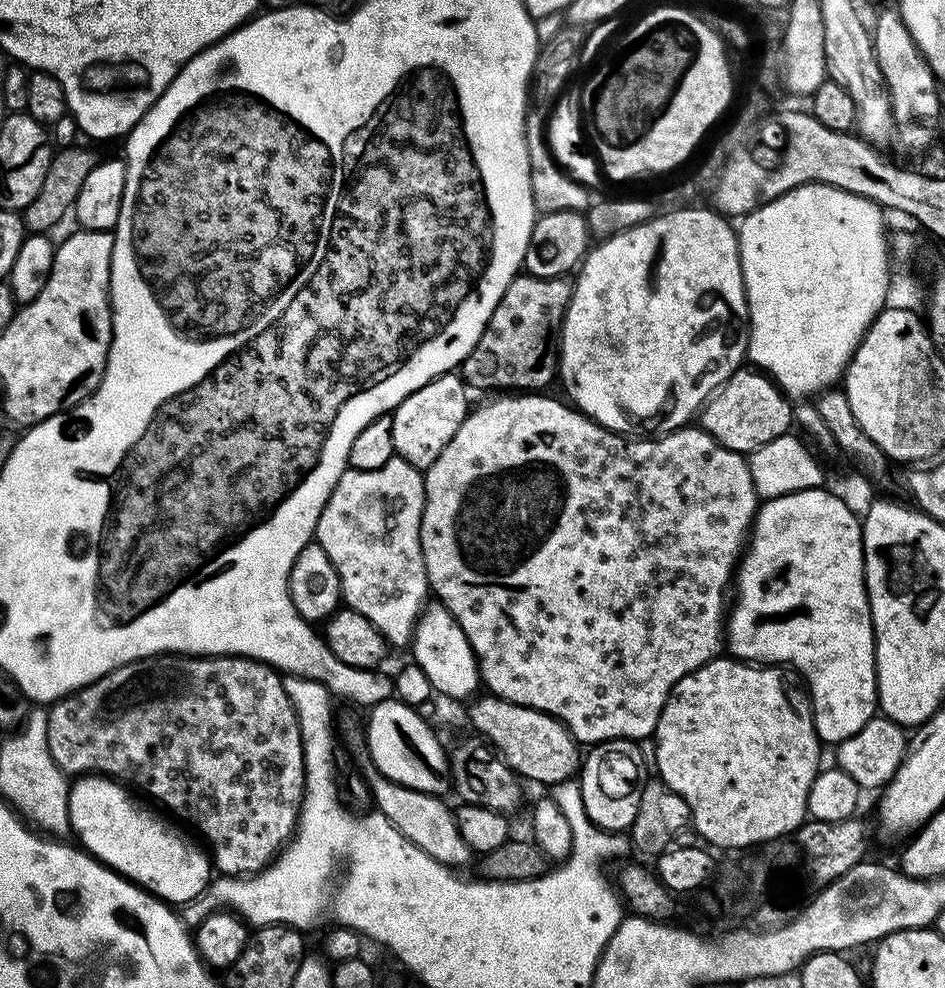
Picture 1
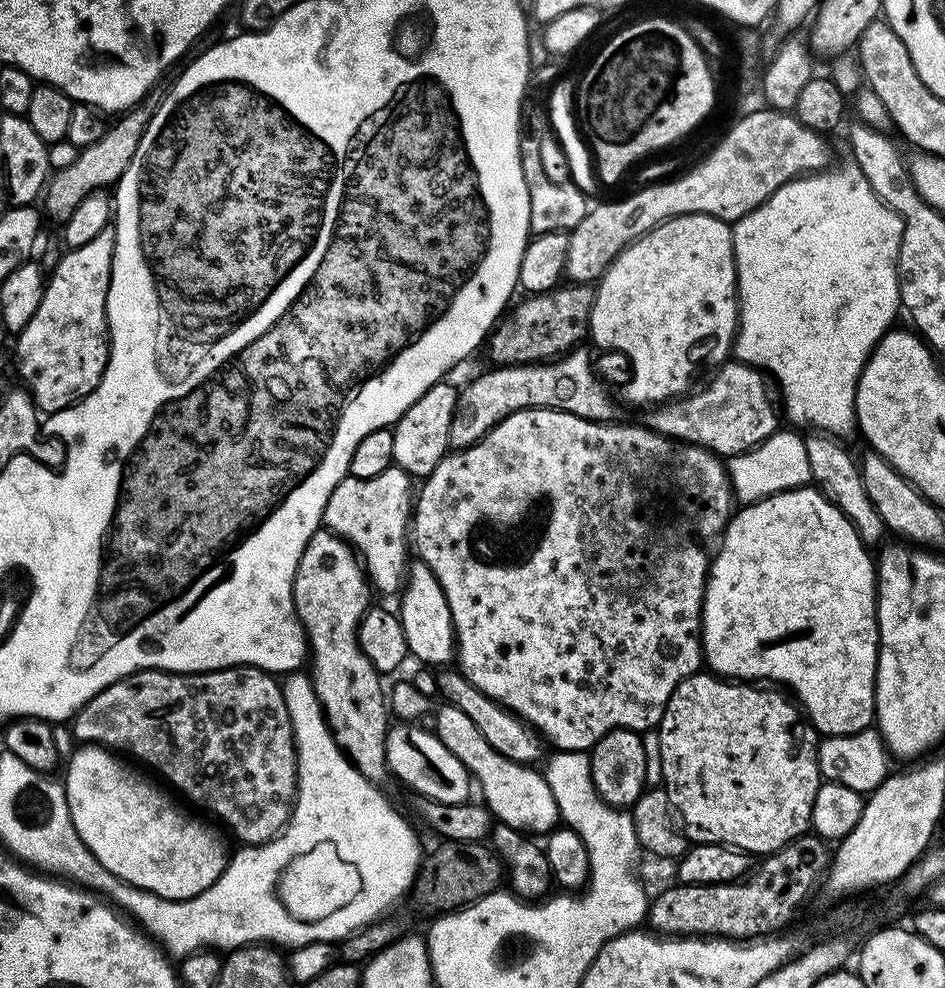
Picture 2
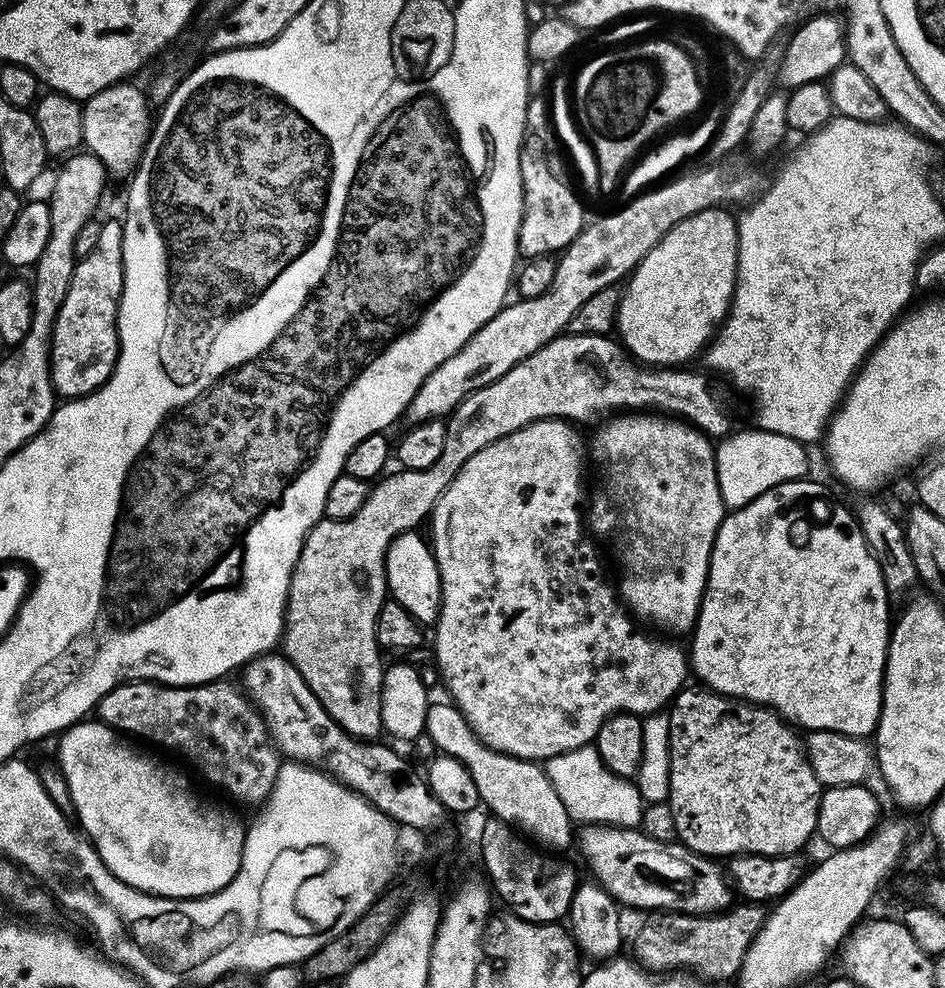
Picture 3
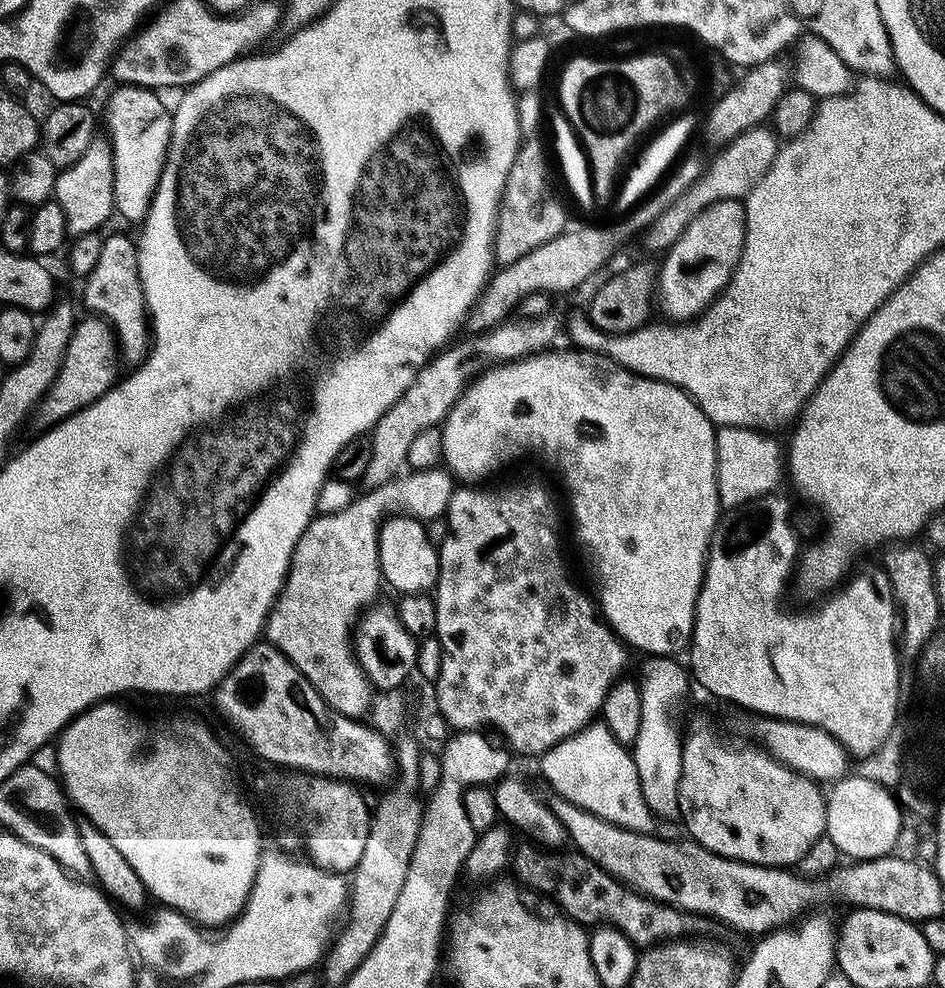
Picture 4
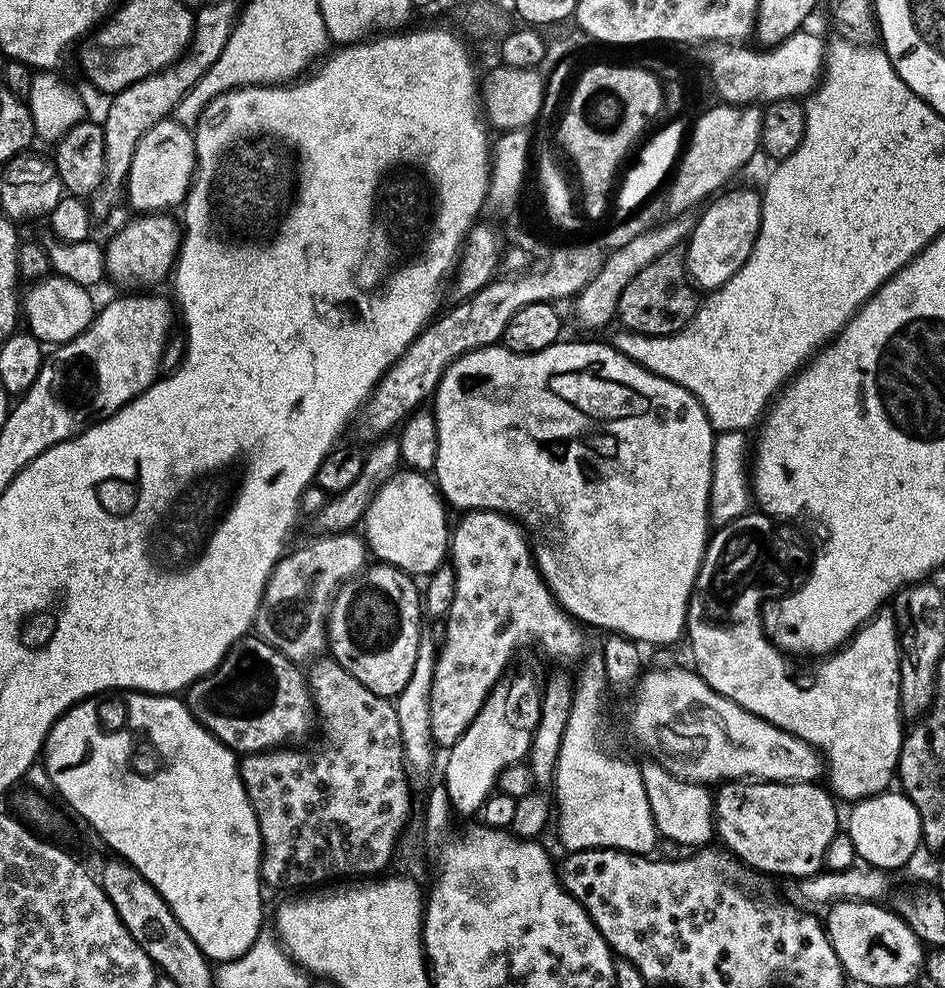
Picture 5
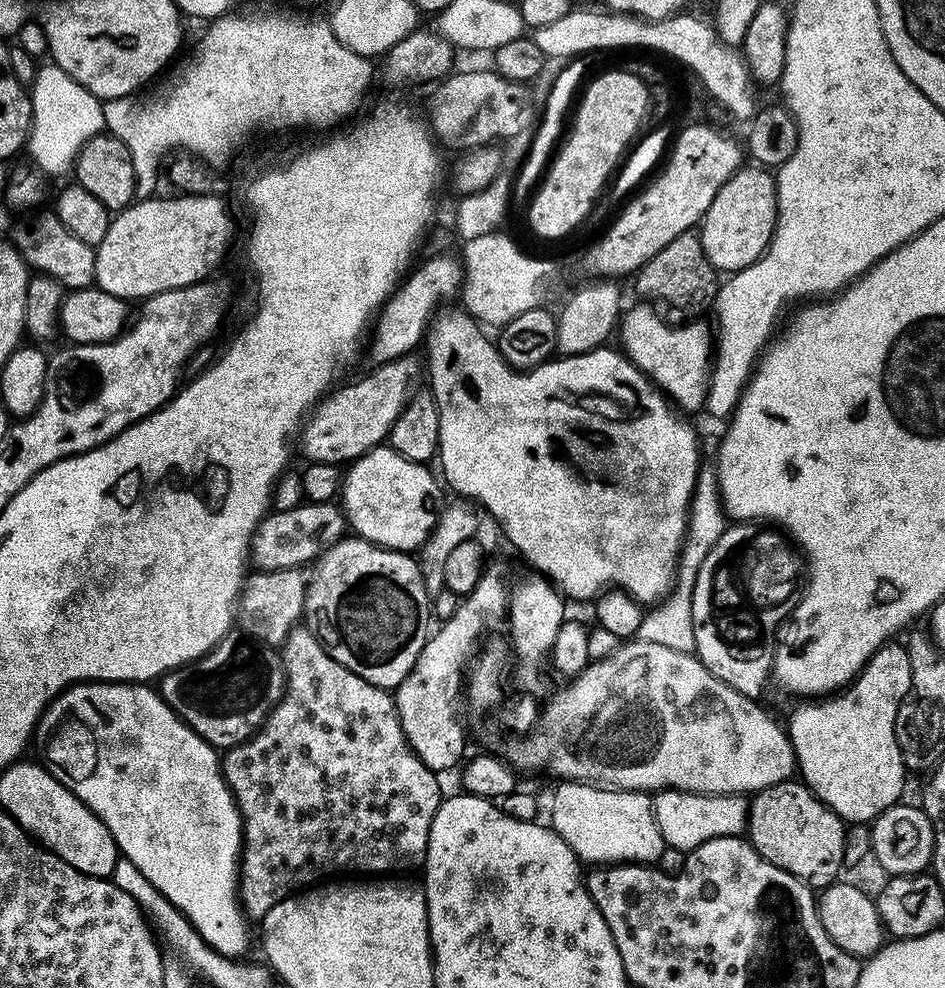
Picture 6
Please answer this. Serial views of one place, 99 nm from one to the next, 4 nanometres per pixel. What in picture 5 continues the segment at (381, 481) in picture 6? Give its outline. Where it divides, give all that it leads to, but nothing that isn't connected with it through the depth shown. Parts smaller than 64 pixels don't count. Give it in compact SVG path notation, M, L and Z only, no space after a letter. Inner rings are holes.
M411 470L402 472L389 476L372 493L372 500L362 519L362 527L364 526L362 536L366 541L369 553L377 561L401 568L402 571L413 578L421 578L420 576L428 578L445 563L450 552L450 523L448 524L448 516L444 513L446 504L438 491L437 485L425 473Z

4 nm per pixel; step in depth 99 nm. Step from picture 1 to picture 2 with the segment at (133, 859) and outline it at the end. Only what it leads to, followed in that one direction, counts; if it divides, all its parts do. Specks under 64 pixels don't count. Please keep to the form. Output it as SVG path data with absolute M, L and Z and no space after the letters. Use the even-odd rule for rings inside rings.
M85 744L77 749L68 760L68 773L62 776L70 818L82 842L106 870L125 884L153 892L164 900L189 900L222 875L226 863L224 840L210 825L183 812L158 785L151 784L146 777L127 768L117 753L95 744Z

